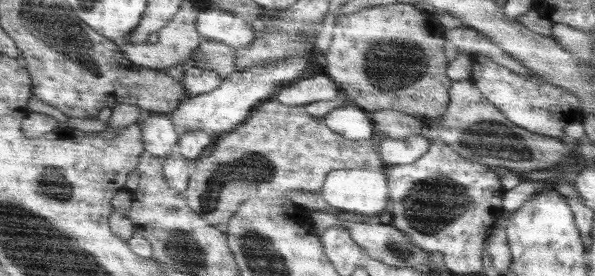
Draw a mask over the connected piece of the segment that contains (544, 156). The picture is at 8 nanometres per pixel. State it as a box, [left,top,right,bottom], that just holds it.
[370,80,575,189]

